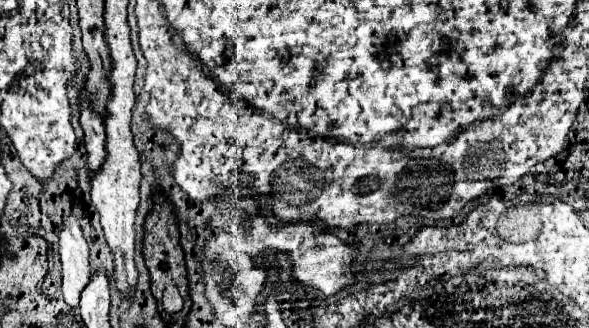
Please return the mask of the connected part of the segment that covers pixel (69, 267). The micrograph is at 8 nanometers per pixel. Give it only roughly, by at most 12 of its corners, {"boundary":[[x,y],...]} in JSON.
{"boundary":[[74,216],[62,224],[64,300],[76,310],[92,268]]}

